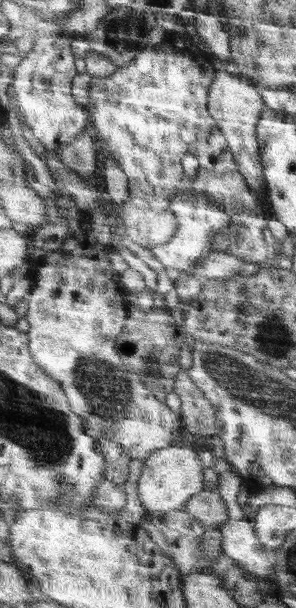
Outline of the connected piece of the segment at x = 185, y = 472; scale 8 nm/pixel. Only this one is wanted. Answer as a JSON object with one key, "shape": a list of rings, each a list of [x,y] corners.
{"shape":[[[181,433],[179,440],[172,447],[155,451],[144,461],[142,475],[138,481],[139,497],[146,512],[162,511],[170,513],[186,508],[187,503],[207,488],[206,468],[190,442]]]}

